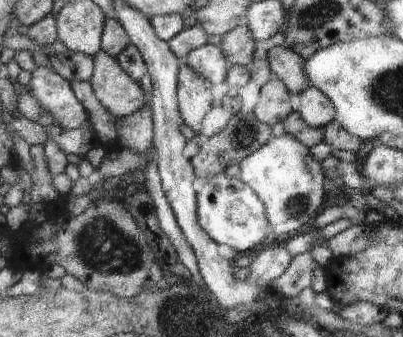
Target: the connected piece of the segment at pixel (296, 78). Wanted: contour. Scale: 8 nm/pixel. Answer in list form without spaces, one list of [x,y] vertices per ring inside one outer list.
[[[275,46],[269,49],[267,58],[273,75],[285,84],[292,96],[297,96],[310,87],[305,74],[305,60],[291,48]]]

